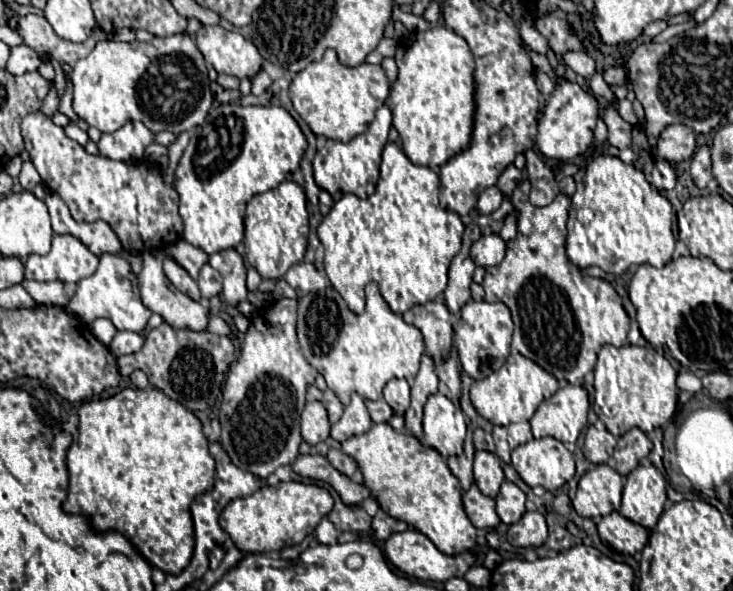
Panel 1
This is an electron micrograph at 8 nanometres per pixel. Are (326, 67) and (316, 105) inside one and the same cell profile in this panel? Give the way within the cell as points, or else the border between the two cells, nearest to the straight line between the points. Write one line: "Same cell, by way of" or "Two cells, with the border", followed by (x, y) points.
Same cell, by way of (322, 86)

